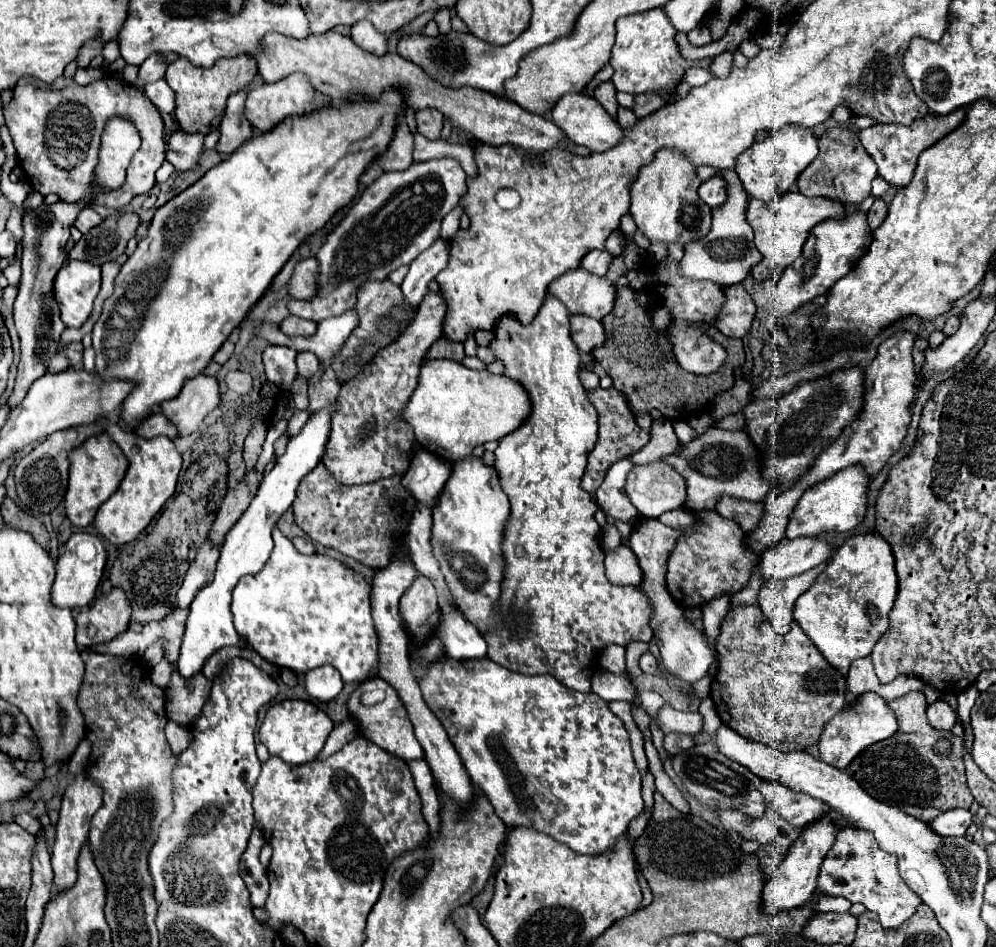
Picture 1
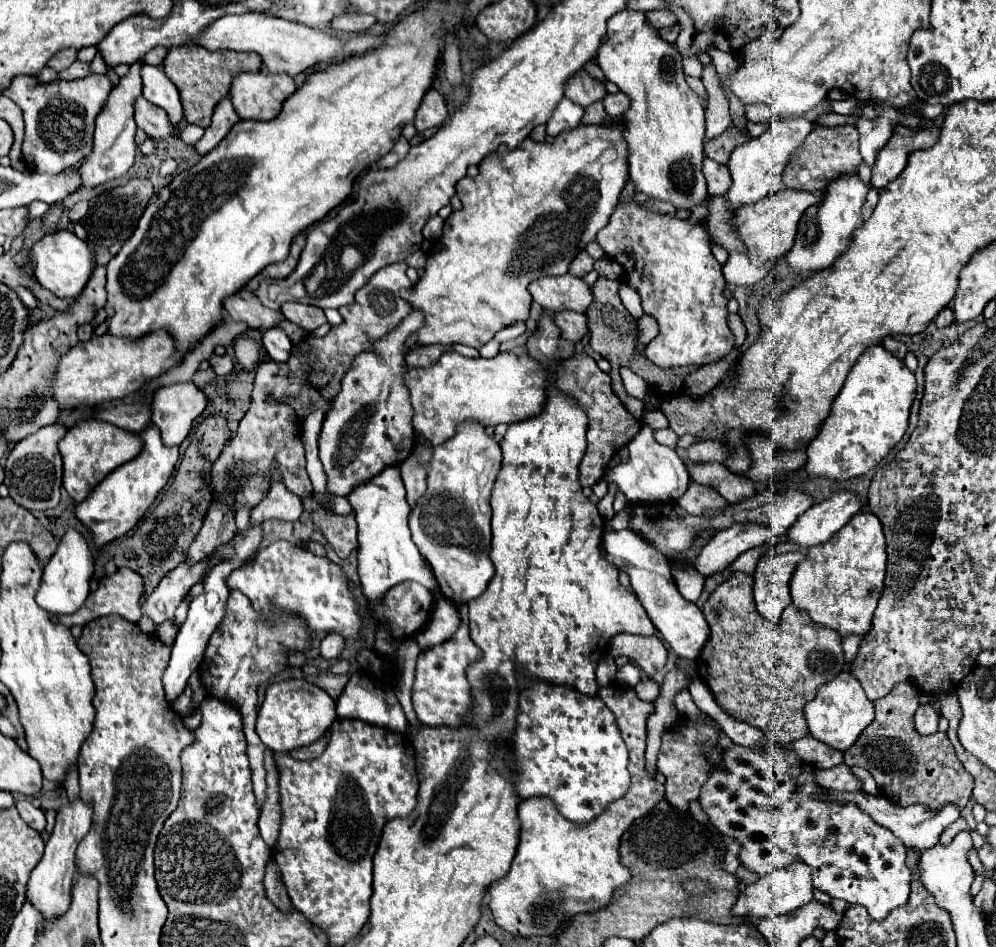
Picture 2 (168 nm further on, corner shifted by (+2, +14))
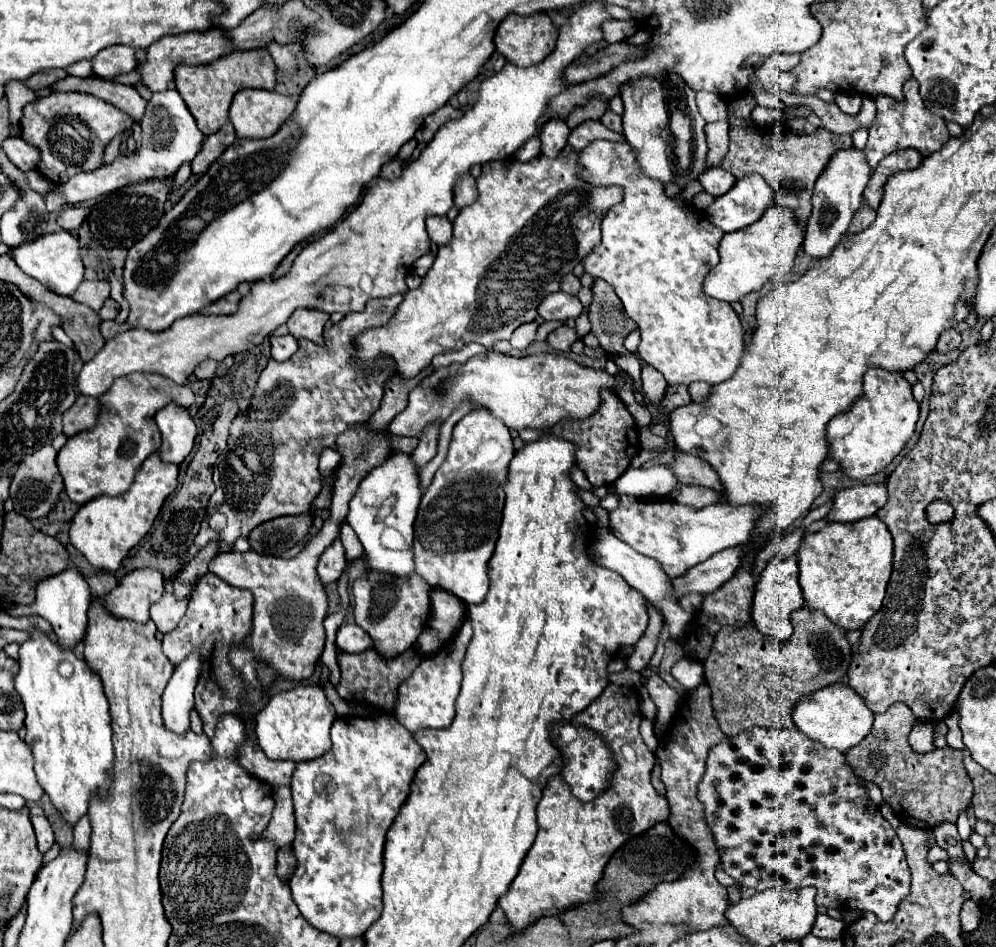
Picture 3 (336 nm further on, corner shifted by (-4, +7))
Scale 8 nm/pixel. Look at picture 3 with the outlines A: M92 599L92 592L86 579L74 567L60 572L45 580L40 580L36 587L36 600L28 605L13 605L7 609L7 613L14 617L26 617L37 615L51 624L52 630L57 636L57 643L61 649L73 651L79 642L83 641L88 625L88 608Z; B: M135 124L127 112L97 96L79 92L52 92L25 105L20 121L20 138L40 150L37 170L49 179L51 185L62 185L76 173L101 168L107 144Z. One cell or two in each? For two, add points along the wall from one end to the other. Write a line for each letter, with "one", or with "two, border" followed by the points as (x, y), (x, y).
A: one
B: one

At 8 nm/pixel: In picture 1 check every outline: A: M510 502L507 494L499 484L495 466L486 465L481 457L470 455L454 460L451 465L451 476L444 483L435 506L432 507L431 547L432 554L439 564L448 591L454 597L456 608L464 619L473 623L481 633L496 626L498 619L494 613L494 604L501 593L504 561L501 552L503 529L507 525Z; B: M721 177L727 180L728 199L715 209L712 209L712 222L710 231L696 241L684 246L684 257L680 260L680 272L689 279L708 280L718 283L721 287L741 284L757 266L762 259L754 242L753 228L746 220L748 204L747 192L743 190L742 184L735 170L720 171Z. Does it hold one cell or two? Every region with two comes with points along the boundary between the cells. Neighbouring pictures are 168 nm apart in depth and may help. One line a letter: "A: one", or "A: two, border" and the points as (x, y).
A: one
B: one

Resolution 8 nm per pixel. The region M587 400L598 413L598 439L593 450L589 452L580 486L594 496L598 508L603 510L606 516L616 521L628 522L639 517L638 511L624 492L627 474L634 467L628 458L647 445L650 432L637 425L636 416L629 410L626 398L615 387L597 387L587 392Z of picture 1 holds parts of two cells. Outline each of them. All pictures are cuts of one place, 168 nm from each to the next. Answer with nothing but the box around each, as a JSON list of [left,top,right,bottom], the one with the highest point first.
[[580,387,650,496],[594,458,639,522]]

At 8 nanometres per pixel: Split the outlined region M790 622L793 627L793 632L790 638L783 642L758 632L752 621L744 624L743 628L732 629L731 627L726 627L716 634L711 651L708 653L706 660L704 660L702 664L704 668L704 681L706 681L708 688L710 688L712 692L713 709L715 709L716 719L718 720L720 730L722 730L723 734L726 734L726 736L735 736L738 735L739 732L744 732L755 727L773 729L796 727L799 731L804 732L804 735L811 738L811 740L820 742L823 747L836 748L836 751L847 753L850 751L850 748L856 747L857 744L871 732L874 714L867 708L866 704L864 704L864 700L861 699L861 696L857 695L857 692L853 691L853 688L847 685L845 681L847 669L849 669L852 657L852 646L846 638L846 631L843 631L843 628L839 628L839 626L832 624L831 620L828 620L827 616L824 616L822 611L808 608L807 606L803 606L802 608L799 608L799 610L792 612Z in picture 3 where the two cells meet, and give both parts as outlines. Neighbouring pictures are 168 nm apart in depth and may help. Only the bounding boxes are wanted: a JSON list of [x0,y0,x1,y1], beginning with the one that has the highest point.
[[703,606,852,736],[792,680,874,753]]

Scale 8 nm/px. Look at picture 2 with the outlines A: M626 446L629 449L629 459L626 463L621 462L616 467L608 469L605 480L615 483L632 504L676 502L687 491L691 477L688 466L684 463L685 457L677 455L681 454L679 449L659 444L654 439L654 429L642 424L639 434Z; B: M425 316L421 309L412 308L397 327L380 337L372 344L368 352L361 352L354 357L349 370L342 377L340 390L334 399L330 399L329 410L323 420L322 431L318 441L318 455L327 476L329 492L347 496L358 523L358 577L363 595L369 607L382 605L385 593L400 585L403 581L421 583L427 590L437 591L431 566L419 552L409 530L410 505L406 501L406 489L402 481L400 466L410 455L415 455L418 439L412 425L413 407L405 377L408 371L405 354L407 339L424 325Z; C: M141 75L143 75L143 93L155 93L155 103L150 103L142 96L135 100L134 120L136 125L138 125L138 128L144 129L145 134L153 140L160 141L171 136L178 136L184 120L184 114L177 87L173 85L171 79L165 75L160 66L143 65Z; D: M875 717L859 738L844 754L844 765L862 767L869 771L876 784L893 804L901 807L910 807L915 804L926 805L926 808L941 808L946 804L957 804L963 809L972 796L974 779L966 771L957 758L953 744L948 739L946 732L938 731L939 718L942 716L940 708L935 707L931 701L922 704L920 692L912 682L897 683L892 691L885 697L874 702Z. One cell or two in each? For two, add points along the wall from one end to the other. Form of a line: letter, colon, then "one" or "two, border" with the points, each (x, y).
A: one
B: two, border (399, 466), (385, 467), (369, 480), (356, 486), (348, 496)
C: two, border (152, 104), (159, 106), (174, 123), (180, 126)
D: two, border (921, 703), (916, 708), (913, 717), (916, 730), (921, 734), (937, 731)

